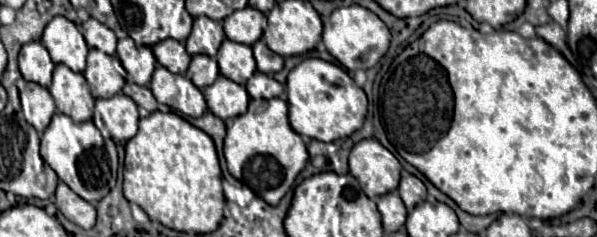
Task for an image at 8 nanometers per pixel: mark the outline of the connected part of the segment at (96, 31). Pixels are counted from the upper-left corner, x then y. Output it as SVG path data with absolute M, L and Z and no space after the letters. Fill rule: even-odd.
M89 17L85 23L79 25L79 29L81 29L81 33L83 33L83 37L85 37L89 47L99 49L99 51L109 53L109 55L115 53L117 35L111 29L107 29L103 23L99 23L97 19Z

